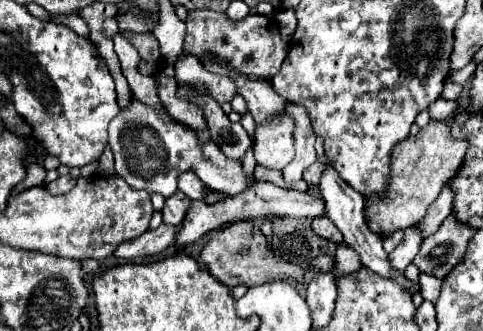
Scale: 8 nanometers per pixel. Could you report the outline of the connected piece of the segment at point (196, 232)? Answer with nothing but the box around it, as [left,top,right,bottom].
[178,181,324,245]

